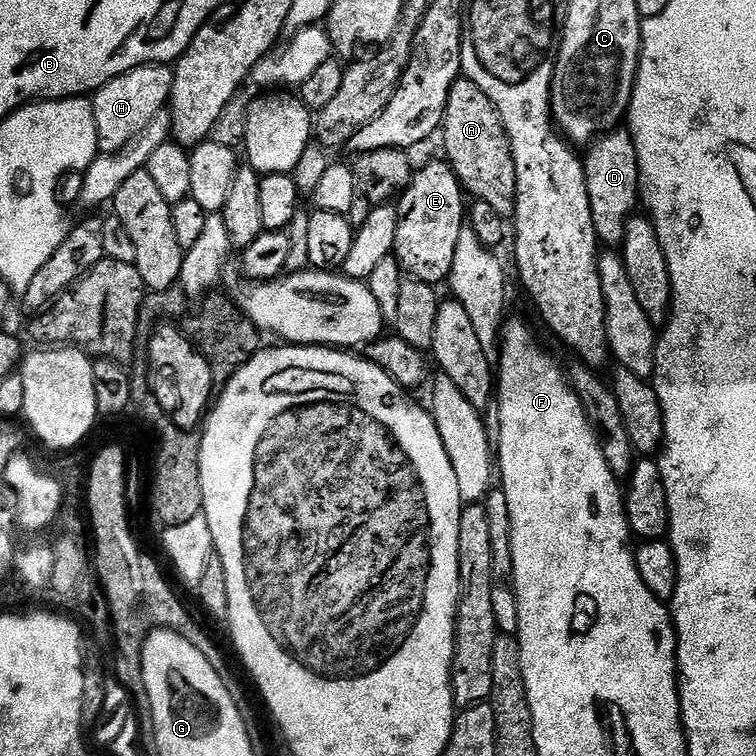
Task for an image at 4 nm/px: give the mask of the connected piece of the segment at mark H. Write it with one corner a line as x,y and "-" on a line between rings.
147,64
106,82
106,86
94,93
91,101
101,153
120,152
130,138
150,126
154,114
165,111
172,94
172,73
167,64

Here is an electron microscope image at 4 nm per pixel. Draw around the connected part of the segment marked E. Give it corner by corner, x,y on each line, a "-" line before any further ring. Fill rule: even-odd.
443,159
432,160
425,168
417,167
398,200
398,234
394,234
392,251
400,264
401,273
413,280
421,280
433,286
440,286
447,281
454,265
454,254
458,245
458,236
466,226
466,193
460,187
460,180
452,168

